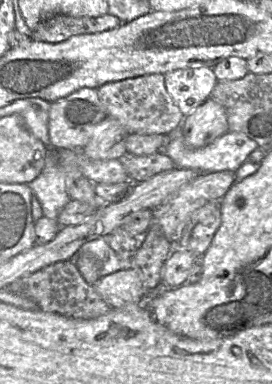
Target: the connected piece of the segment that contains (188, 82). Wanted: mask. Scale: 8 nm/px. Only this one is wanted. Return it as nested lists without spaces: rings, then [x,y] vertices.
[[[210,67],[177,69],[164,76],[166,89],[184,116],[204,103],[218,82]]]

